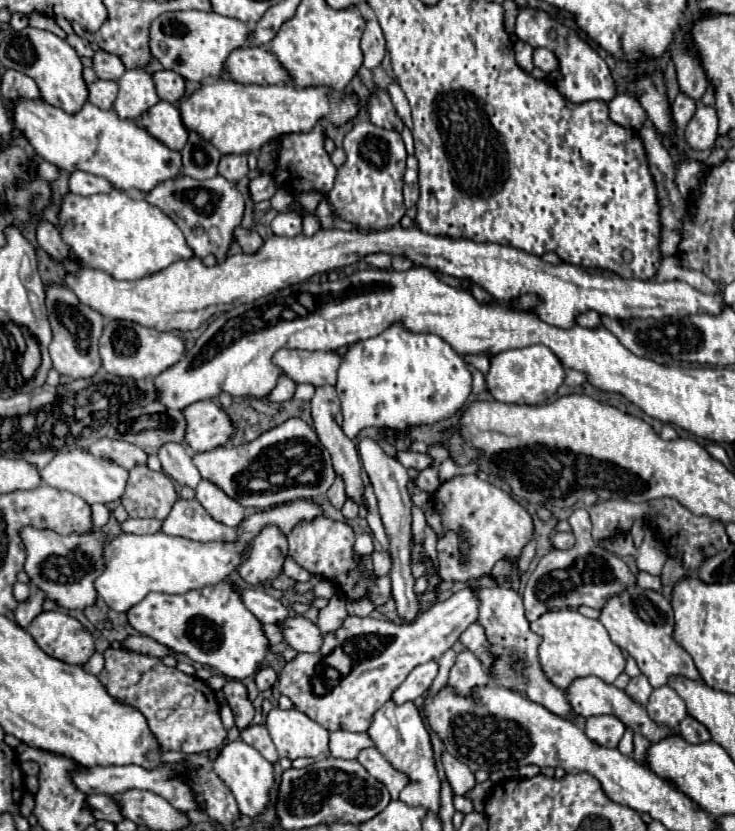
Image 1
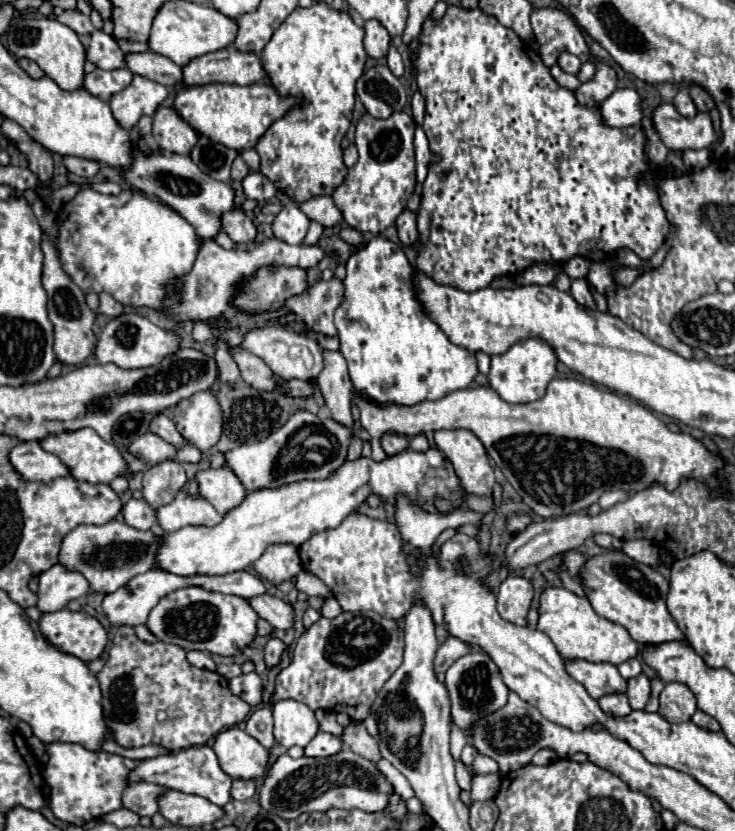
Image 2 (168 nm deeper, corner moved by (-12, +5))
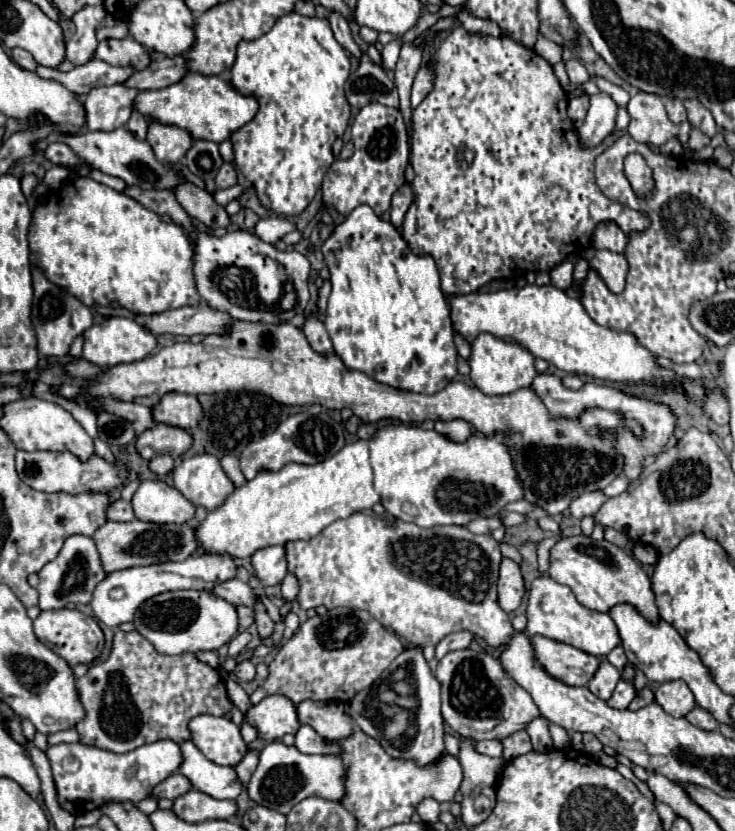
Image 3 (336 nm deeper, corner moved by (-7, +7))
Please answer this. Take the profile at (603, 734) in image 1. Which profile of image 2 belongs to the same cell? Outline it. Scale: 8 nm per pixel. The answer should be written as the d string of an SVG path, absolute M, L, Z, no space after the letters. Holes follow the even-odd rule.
M621 692L601 696L601 698L599 698L599 706L601 706L605 712L615 714L615 716L627 716L627 714L631 712L629 702L627 702L627 696L621 694Z

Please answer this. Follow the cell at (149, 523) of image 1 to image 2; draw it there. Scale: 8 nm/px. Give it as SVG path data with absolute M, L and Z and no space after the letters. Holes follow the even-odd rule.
M131 498L125 506L123 506L123 518L129 526L137 528L137 530L149 530L157 526L157 516L155 510L141 498L135 500Z

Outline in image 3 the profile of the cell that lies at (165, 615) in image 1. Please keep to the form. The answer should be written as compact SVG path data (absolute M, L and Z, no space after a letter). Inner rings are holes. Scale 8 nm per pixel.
M206 590L164 592L140 606L134 618L136 630L154 644L160 654L184 654L198 650L218 650L238 634L236 606Z

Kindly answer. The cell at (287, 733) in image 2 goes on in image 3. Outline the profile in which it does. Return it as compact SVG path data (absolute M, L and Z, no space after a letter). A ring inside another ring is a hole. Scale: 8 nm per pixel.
M268 696L260 704L252 706L244 720L258 728L258 734L266 742L280 740L284 734L296 734L300 720L296 718L296 704L284 696Z

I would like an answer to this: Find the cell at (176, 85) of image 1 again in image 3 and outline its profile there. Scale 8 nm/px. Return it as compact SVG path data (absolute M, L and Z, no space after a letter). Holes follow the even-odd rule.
M132 36L124 40L102 40L96 58L110 62L112 66L132 66L134 70L144 70L144 66L152 62L152 54Z

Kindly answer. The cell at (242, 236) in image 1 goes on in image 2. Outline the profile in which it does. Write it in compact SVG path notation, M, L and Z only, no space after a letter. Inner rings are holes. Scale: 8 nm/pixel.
M229 210L225 214L221 214L221 230L239 244L251 242L257 234L257 228L253 226L251 218L247 218L241 210Z

